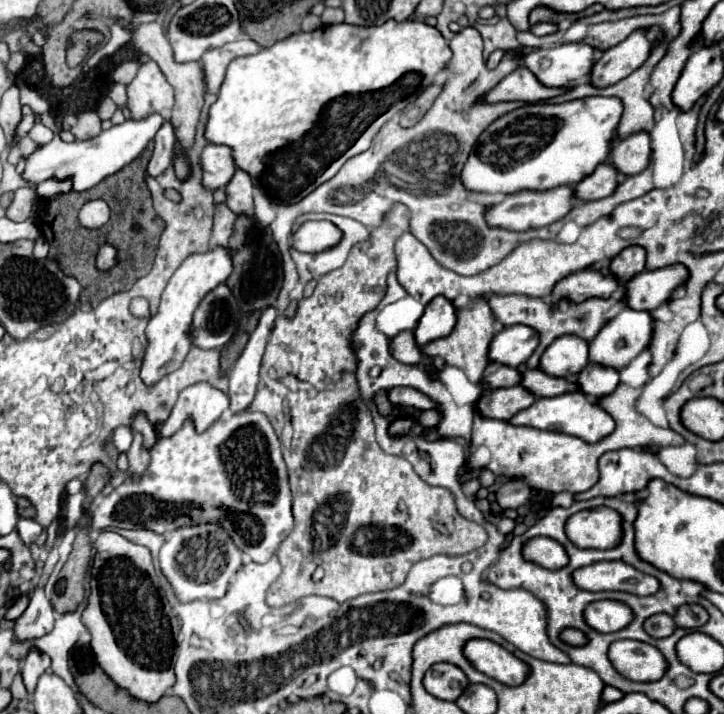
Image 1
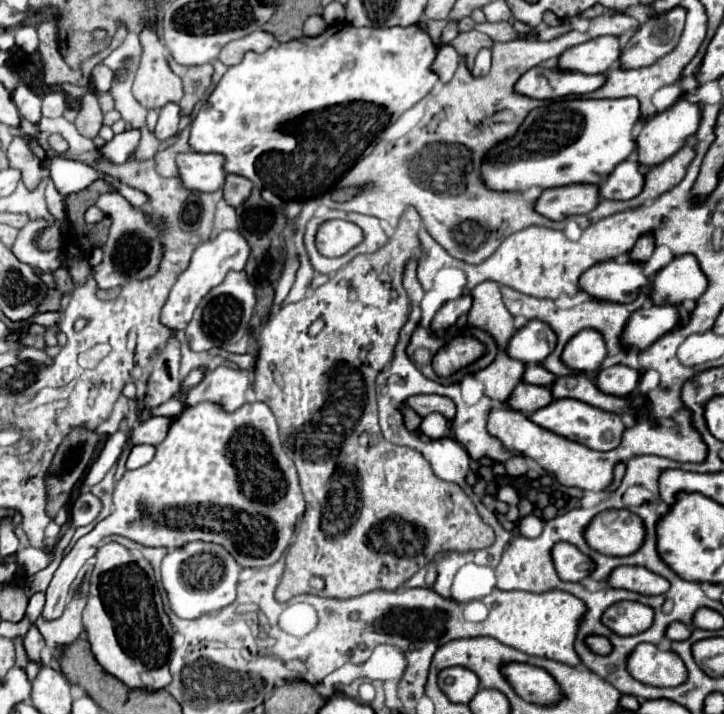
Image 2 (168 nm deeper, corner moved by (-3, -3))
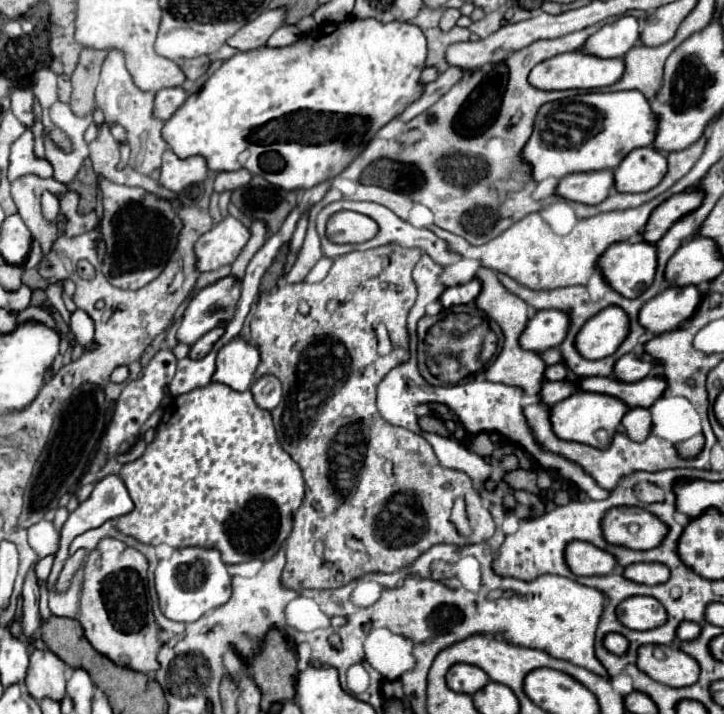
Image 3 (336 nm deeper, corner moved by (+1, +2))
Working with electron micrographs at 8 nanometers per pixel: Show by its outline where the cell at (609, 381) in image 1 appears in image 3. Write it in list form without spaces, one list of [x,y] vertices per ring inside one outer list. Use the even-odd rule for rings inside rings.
[[[627,353],[615,363],[615,377],[619,377],[621,381],[633,383],[647,377],[653,371],[653,367],[655,367],[653,361],[643,361],[635,353]]]

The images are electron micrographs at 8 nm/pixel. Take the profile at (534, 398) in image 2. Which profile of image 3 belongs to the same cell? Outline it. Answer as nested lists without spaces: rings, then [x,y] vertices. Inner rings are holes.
[[[545,381],[543,383],[543,389],[541,389],[541,399],[543,403],[547,405],[555,405],[567,397],[571,397],[573,393],[579,391],[579,385],[575,381],[557,381],[557,383],[551,383],[551,381]]]

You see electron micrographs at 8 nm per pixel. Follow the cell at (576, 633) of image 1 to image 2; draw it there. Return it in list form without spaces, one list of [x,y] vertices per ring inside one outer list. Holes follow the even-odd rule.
[[[587,636],[585,644],[595,652],[595,654],[609,654],[611,652],[611,644],[605,636]]]

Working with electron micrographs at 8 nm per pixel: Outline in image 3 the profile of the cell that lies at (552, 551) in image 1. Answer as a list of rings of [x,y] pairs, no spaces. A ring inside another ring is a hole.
[[[585,541],[567,545],[567,565],[575,575],[607,575],[617,567],[617,559]]]

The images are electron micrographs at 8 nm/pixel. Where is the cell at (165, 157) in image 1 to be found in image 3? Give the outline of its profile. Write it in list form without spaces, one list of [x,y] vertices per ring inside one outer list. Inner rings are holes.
[[[183,87],[161,89],[155,97],[155,115],[161,121],[167,121],[167,117],[171,117],[171,113],[175,113],[175,109],[179,109],[179,105],[183,105],[185,99],[187,99],[187,91]]]

